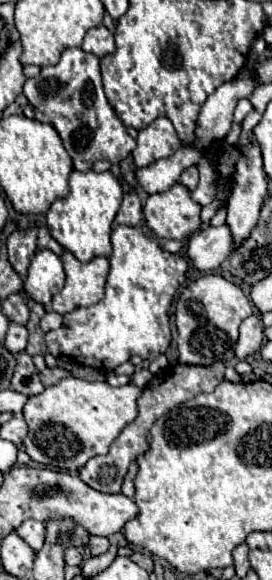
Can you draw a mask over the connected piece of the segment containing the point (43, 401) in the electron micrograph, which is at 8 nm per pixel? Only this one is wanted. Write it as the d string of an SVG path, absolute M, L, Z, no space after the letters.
M68 377L44 389L44 393L30 397L24 405L24 421L28 423L28 435L24 439L30 459L52 465L56 469L78 471L88 459L106 455L112 441L122 429L138 415L138 399L142 389L134 383L124 387L112 387L106 381L86 381Z

